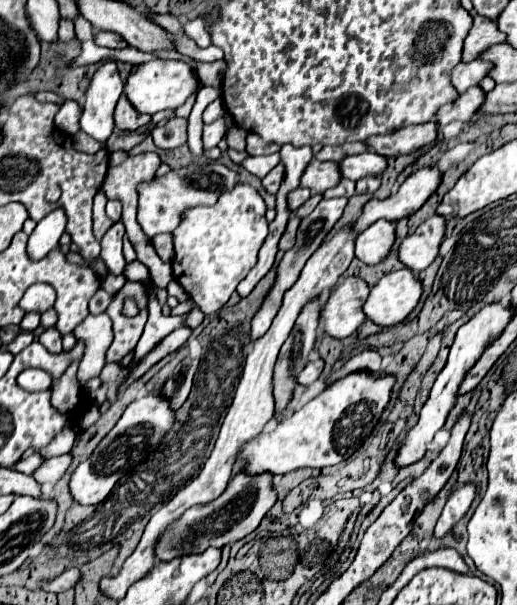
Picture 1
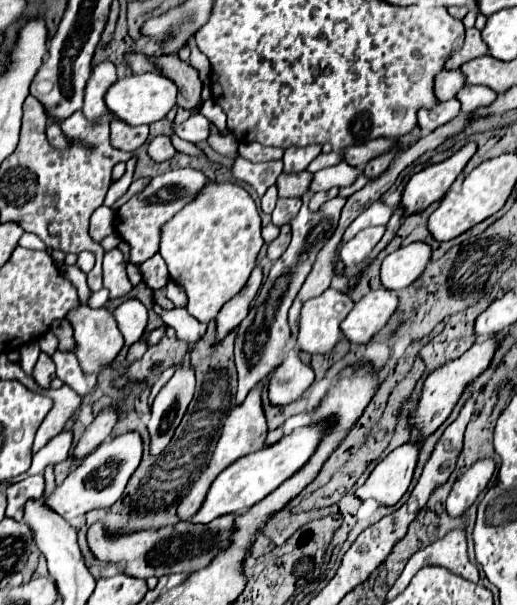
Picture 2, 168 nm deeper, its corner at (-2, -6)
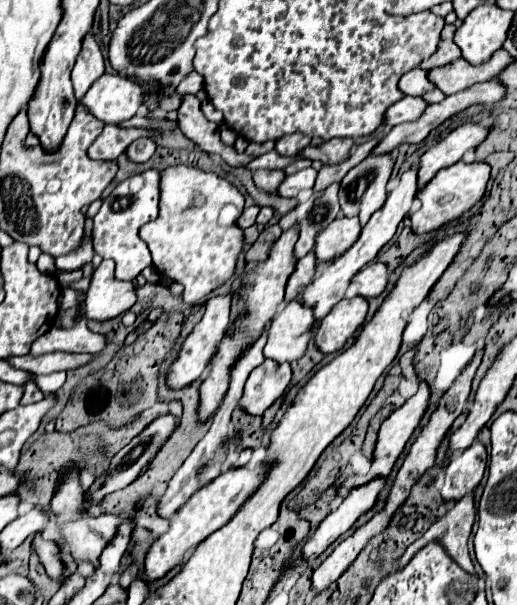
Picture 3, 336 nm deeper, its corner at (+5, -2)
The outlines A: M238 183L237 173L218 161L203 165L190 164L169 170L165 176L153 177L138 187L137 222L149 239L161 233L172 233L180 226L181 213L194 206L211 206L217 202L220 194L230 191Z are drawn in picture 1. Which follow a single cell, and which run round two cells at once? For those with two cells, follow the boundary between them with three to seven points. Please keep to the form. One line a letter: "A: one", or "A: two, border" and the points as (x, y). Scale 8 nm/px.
A: one

